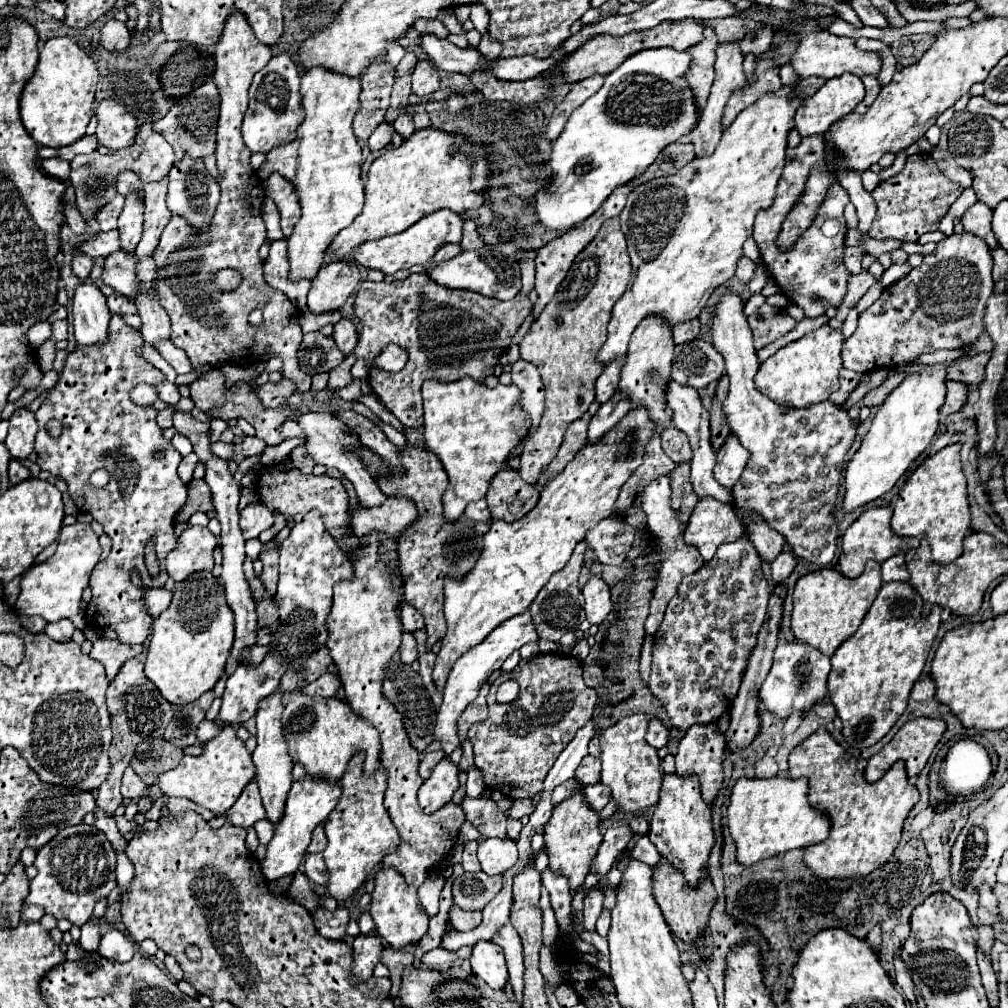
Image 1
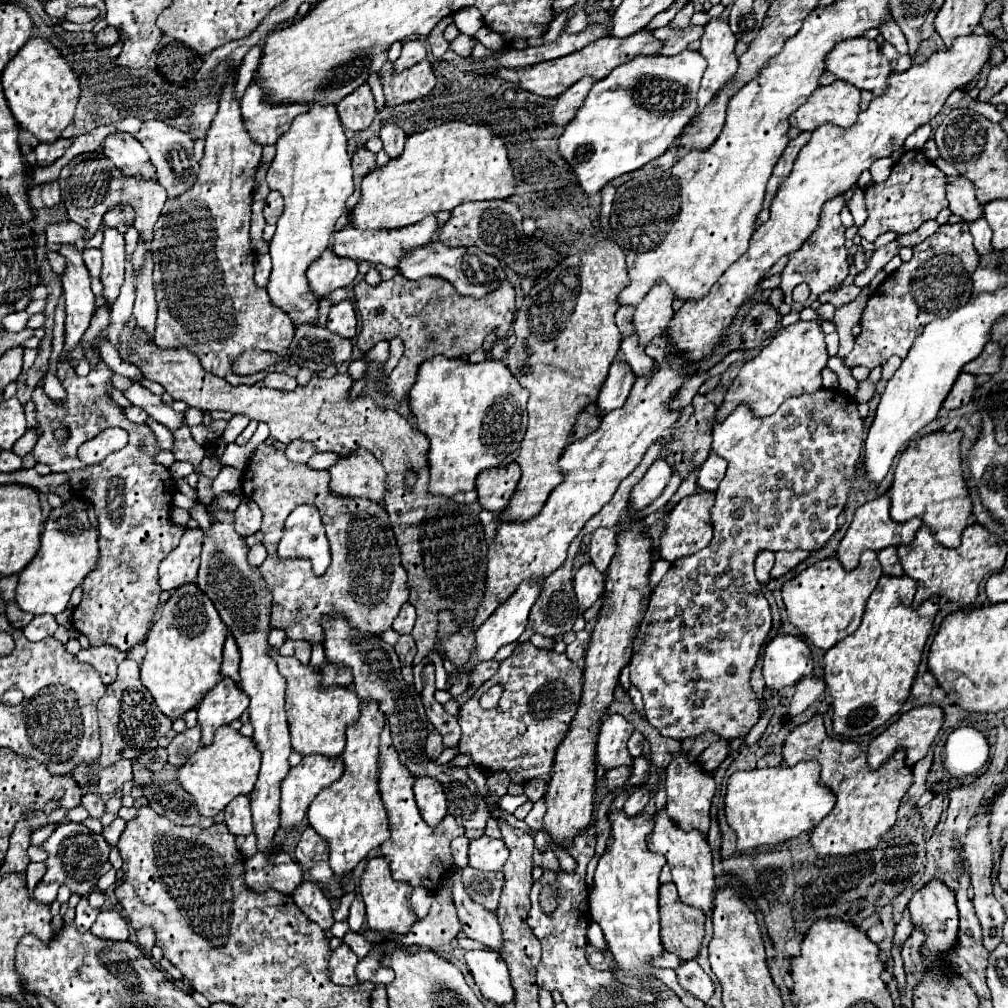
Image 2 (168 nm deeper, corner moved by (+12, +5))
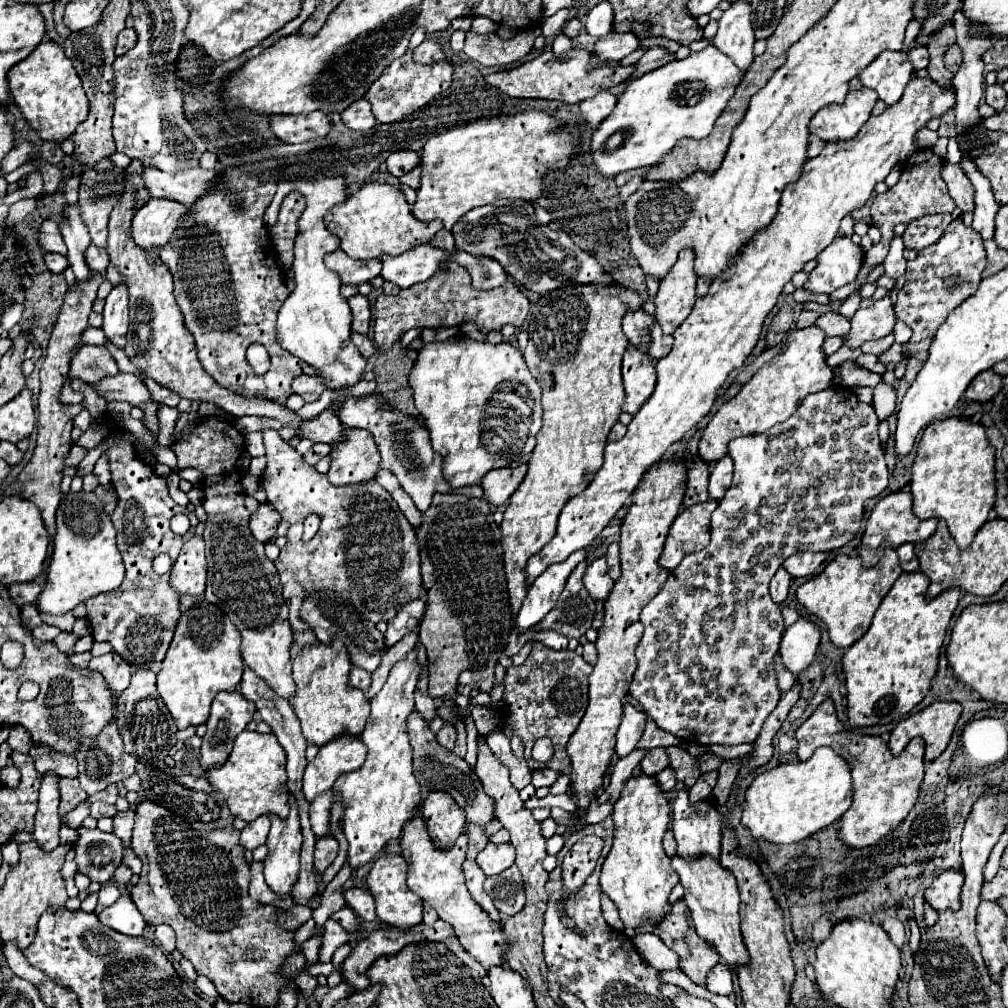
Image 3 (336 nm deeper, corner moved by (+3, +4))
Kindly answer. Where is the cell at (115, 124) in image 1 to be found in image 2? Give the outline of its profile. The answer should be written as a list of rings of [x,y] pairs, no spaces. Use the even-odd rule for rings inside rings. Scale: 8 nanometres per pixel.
[[[111,134],[105,142],[105,156],[113,160],[117,170],[123,176],[137,176],[141,180],[157,182],[157,170],[149,160],[147,150],[143,150],[141,142],[135,140],[131,134]]]

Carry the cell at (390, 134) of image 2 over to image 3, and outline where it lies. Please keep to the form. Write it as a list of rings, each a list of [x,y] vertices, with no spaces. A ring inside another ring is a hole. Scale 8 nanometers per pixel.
[[[402,149],[402,151],[392,151],[392,153],[388,155],[388,159],[386,159],[386,167],[388,167],[388,171],[390,171],[392,175],[400,177],[402,173],[414,169],[416,163],[418,163],[418,159],[420,159],[420,157],[418,157],[416,151],[406,151],[406,149]]]

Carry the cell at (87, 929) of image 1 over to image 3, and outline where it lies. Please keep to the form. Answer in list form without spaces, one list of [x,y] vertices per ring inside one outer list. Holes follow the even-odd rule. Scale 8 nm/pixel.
[[[106,883],[106,885],[100,889],[100,893],[98,893],[98,905],[96,905],[94,913],[96,913],[96,915],[100,915],[106,907],[110,907],[112,903],[116,903],[116,899],[118,899],[118,897],[120,897],[118,887],[116,887],[114,883]]]

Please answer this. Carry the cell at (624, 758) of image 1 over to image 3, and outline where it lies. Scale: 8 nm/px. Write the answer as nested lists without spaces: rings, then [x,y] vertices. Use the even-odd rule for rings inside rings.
[[[624,703],[622,723],[616,733],[616,753],[618,757],[626,757],[630,751],[636,749],[638,741],[642,739],[642,731],[646,725],[646,715],[634,709],[630,703]]]

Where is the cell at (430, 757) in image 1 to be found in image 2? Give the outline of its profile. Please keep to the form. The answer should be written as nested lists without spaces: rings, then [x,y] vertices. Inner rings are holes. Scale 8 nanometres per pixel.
[[[437,730],[429,732],[427,736],[427,746],[425,746],[425,752],[429,758],[437,758],[441,752],[443,752],[443,742],[441,742],[441,734]]]

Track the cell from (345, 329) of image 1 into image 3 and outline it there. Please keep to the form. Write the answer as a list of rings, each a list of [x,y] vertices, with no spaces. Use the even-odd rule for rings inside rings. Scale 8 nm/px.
[[[354,295],[348,299],[352,311],[352,331],[368,333],[370,327],[370,305],[364,295]]]

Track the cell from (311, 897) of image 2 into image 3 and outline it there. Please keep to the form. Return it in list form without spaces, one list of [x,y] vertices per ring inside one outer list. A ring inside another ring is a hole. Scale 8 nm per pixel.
[[[332,835],[320,837],[316,841],[316,851],[314,851],[314,869],[316,869],[316,873],[322,875],[332,865],[336,855],[338,855],[338,841],[336,841],[336,837],[332,837]]]

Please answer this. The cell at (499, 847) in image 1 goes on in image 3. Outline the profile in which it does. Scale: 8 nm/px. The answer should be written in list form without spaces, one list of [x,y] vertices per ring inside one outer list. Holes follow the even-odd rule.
[[[488,843],[476,857],[476,863],[480,865],[480,869],[490,877],[490,875],[498,875],[504,869],[508,869],[514,863],[516,851],[512,847],[512,843]]]

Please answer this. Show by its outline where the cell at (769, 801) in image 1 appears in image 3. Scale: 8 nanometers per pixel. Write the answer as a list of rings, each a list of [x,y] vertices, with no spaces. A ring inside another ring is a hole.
[[[818,747],[808,761],[778,765],[770,771],[760,773],[752,785],[746,789],[742,803],[742,825],[752,831],[754,839],[764,839],[770,843],[798,843],[816,831],[832,825],[842,817],[842,813],[852,803],[852,779],[848,771],[848,763],[840,755],[836,755],[830,747]]]

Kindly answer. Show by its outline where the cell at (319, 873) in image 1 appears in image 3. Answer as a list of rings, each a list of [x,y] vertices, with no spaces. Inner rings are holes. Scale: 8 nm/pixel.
[[[352,887],[352,889],[344,889],[342,895],[346,899],[346,905],[352,911],[356,911],[356,915],[360,915],[364,921],[374,921],[376,919],[374,899],[372,899],[372,895],[368,891],[358,889],[358,887]]]

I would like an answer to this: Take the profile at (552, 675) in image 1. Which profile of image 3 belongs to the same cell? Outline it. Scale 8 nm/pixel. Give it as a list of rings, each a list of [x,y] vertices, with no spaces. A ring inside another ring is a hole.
[[[580,655],[572,659],[564,659],[558,663],[522,663],[506,669],[502,681],[502,709],[498,729],[508,737],[520,737],[526,749],[526,763],[530,771],[536,769],[554,769],[566,771],[570,767],[570,759],[566,755],[566,743],[570,735],[576,731],[578,723],[584,717],[588,705],[588,677],[592,673],[592,665],[586,663]],[[548,737],[554,745],[554,757],[548,763],[536,763],[530,757],[532,745],[536,739]]]

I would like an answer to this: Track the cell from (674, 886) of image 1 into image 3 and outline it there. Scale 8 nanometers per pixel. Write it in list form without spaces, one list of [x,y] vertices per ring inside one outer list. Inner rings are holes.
[[[678,899],[664,923],[656,927],[656,935],[680,957],[680,969],[698,985],[704,985],[706,973],[718,963],[720,955],[694,929],[690,911],[684,899]]]

